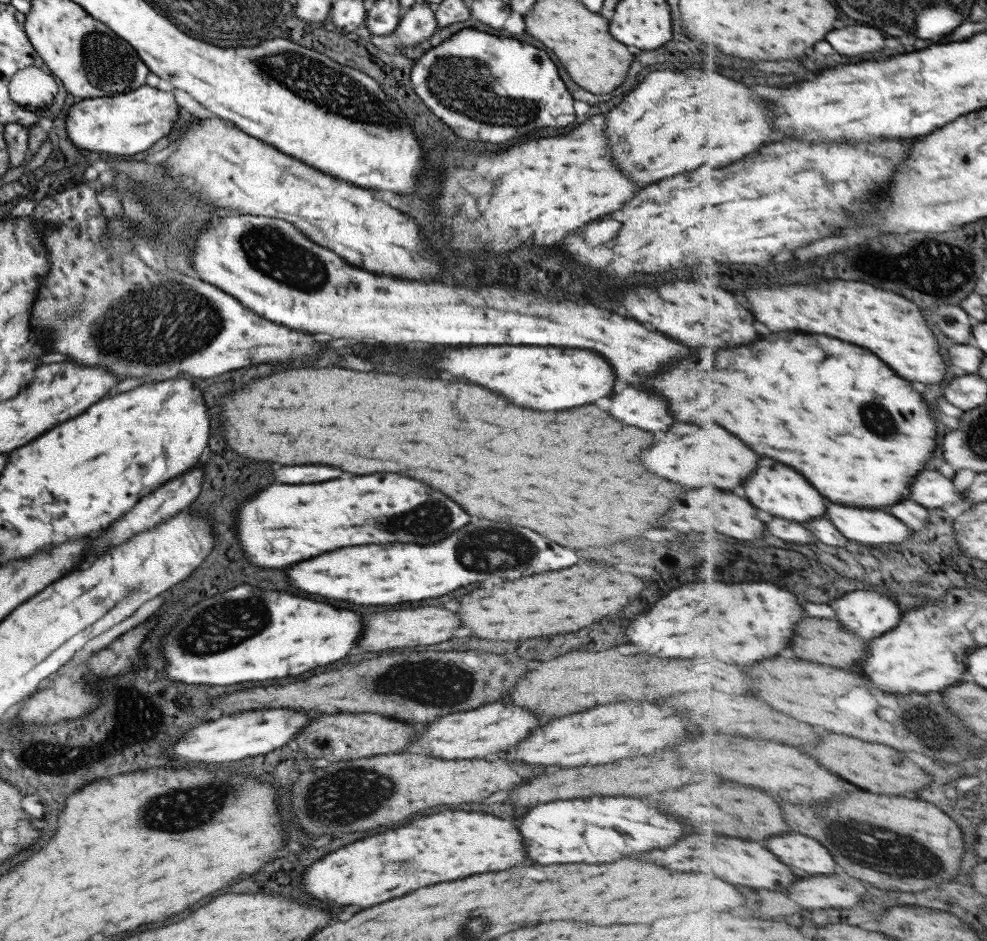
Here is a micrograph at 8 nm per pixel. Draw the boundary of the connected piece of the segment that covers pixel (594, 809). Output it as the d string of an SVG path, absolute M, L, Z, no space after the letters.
M585 798L585 800L561 800L561 802L547 802L533 806L517 824L523 850L527 854L525 864L573 864L573 862L585 862L585 864L603 864L603 862L615 862L621 856L629 852L643 852L649 848L665 848L673 844L681 834L689 832L691 828L677 824L675 820L665 820L667 816L659 814L655 804L637 800L637 798Z

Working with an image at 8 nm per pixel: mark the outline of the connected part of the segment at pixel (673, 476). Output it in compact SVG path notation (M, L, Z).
M675 422L669 430L665 430L661 440L653 442L649 448L641 452L639 462L653 474L687 488L721 486L725 490L731 490L737 488L737 482L741 486L747 480L747 476L755 472L759 456L725 428L699 428Z

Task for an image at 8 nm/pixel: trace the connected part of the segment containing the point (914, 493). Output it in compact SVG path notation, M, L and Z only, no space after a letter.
M923 470L911 484L911 500L929 509L942 508L955 502L967 502L965 492L957 491L952 480L953 478L949 479L939 472Z

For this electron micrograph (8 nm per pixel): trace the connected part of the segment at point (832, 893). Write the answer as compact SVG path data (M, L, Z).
M809 876L781 892L803 908L851 908L867 890L861 882L849 888L833 876Z

